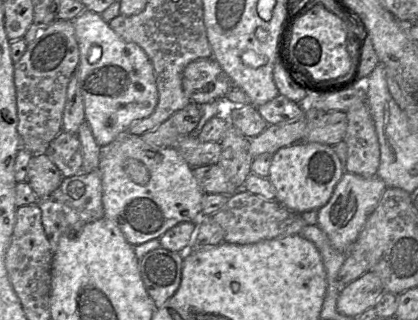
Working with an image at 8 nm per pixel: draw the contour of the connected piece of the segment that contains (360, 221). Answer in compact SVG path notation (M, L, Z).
M349 172L343 173L329 201L318 210L317 219L317 225L336 250L348 253L386 188L385 182L377 176L363 177Z

